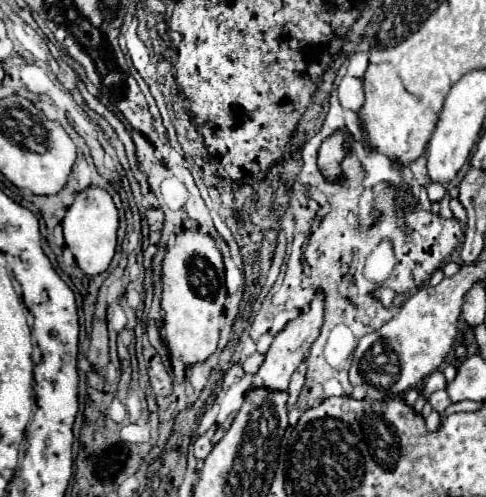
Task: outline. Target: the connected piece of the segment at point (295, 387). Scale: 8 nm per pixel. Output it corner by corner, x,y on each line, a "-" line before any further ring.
299,369
299,371
293,373
291,383
289,383
289,389
287,389
287,391
289,391
289,401
287,401
289,407
293,407
293,405
297,403
297,397
299,397
299,393
301,393
301,389
303,389
303,383
305,383
305,371

